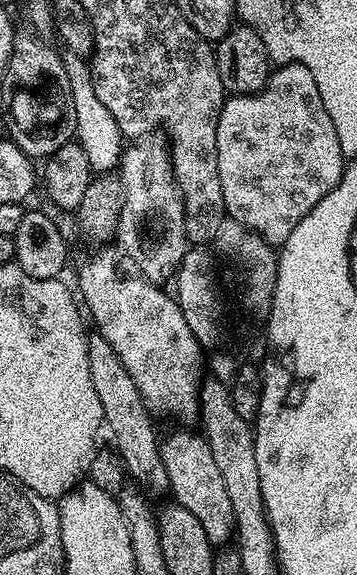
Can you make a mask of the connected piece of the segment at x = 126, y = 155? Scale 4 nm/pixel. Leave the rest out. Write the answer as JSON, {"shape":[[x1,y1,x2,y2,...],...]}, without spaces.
{"shape":[[152,132,127,144,122,150,120,176,122,206,116,234,117,248,134,260,133,268,146,280,166,283,162,281,169,277,171,280,177,274,188,248,182,192,174,178,167,138]]}

